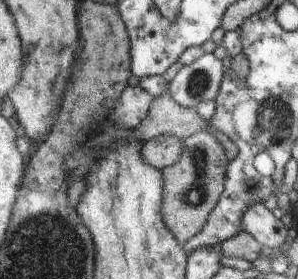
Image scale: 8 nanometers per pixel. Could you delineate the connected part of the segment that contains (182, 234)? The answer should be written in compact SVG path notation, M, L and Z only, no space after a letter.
M202 130L182 141L183 152L178 163L161 169L164 186L161 216L180 245L202 231L209 213L225 190L225 177L230 163L213 131Z

